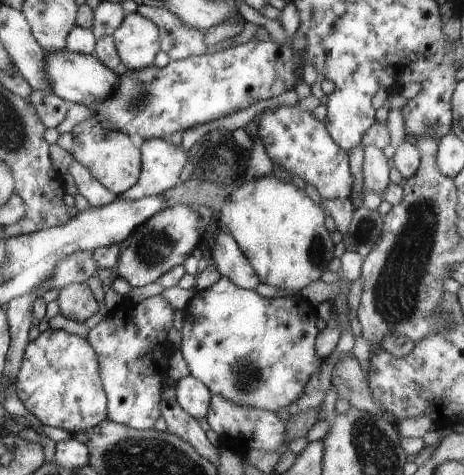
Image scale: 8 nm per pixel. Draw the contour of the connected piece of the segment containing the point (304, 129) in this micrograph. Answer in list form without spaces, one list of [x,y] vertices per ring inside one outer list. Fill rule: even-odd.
[[[278,105],[263,112],[258,115],[258,133],[273,163],[316,187],[323,199],[350,198],[354,177],[348,165],[348,152],[334,141],[324,120],[298,106]]]

